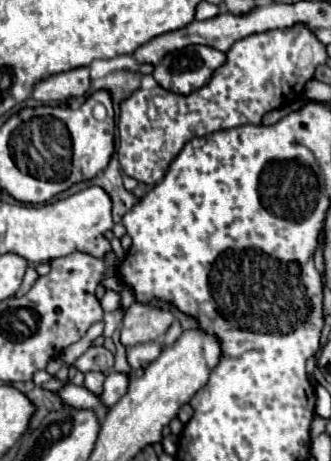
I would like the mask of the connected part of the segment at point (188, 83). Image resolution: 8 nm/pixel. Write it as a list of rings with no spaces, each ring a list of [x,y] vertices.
[[[187,46],[183,50],[167,54],[153,70],[155,80],[159,86],[187,94],[195,88],[201,88],[211,78],[211,72],[223,64],[225,54],[207,48],[207,46]]]

